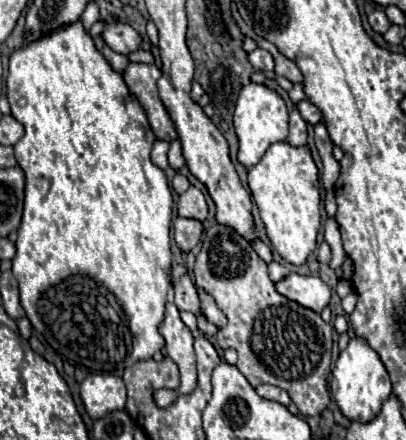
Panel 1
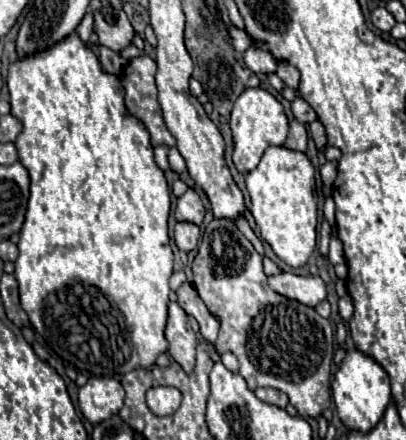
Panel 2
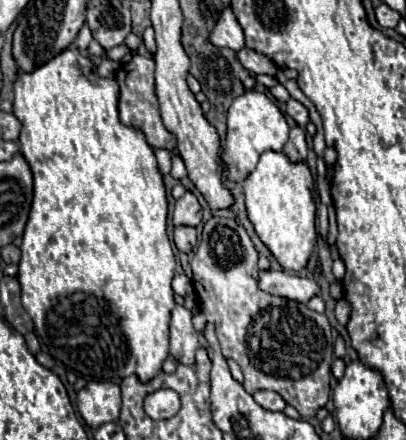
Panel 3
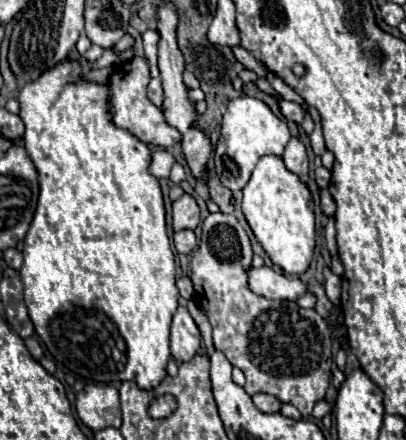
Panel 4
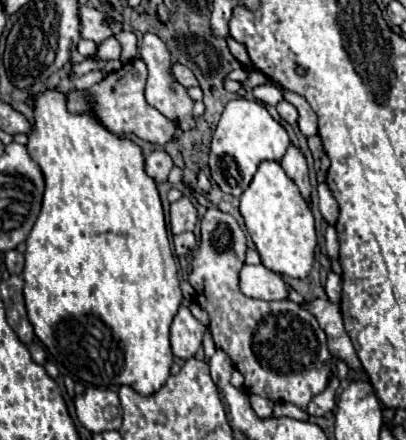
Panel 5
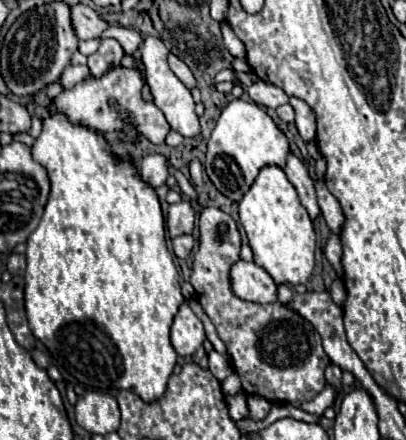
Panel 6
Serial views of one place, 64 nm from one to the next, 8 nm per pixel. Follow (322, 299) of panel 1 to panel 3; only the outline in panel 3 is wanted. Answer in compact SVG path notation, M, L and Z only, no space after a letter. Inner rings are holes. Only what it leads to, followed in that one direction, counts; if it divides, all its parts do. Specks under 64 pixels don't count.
M266 270L260 272L260 288L274 296L284 296L288 300L308 302L314 296L320 296L320 286L316 280L300 278L296 274L288 274L284 270Z

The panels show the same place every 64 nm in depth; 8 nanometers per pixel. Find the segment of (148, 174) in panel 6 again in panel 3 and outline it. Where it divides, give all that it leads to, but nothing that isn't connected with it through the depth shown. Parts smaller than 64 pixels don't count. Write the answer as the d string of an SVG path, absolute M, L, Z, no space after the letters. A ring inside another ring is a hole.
M156 148L156 160L158 160L158 168L162 174L170 172L170 152L166 148Z

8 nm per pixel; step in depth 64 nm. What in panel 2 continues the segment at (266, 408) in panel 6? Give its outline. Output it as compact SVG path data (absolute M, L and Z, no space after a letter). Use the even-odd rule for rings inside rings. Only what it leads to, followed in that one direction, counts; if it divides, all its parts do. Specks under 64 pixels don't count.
M256 388L254 394L256 394L260 400L268 402L268 404L276 404L276 406L280 406L280 408L286 408L286 406L288 406L288 396L284 396L284 392L280 392L280 390L276 390L276 388Z

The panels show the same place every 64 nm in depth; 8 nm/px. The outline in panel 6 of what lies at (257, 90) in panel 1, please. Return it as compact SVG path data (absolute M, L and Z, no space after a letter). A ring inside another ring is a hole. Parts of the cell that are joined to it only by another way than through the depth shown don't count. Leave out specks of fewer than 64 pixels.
M238 98L238 100L232 100L222 110L216 122L216 128L212 130L204 168L208 178L214 182L214 186L224 196L238 202L248 192L248 188L252 186L262 166L276 164L282 168L286 164L286 156L288 156L288 138L266 114L266 110L254 102L246 102Z

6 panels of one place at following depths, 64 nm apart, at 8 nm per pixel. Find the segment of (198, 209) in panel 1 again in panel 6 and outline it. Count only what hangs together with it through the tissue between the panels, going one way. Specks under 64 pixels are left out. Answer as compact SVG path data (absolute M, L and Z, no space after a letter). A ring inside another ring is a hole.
M182 200L178 204L170 204L168 220L166 220L170 238L180 236L180 234L190 234L194 230L194 220L196 220L196 214L194 214L190 202Z

